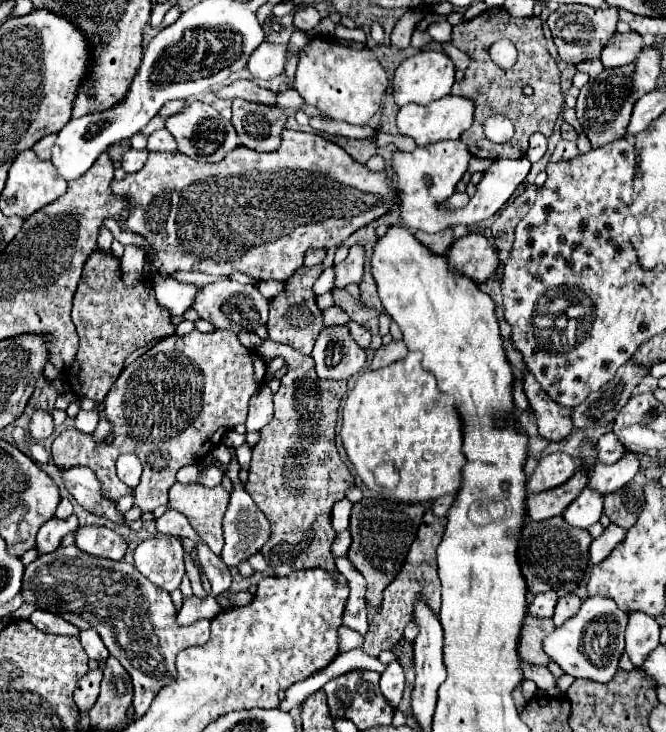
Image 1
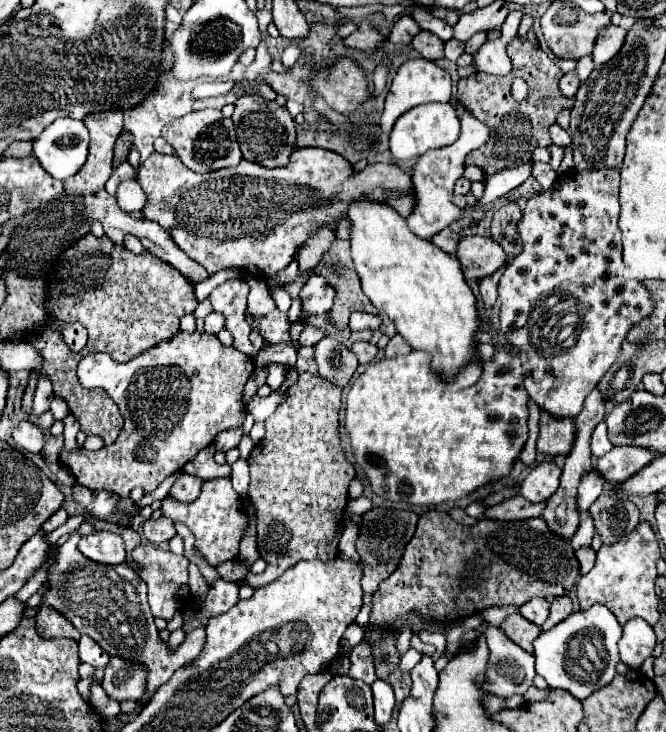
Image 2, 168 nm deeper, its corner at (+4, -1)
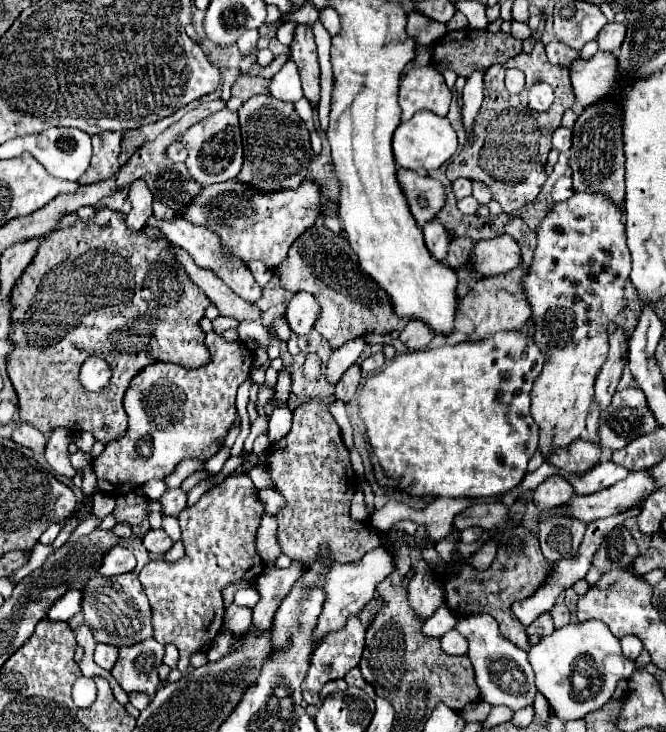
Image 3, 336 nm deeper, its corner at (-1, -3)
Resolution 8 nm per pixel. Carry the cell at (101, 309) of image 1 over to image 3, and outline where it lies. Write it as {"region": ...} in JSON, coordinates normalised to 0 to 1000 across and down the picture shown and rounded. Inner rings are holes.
{"region":[[[153,283],[141,299],[135,305],[123,305],[123,302],[114,302],[108,310],[99,310],[99,313],[87,313],[87,316],[78,316],[69,327],[63,327],[60,337],[57,337],[57,346],[54,351],[48,354],[48,359],[36,367],[33,378],[27,381],[27,389],[21,392],[21,400],[18,400],[18,417],[21,417],[21,425],[18,425],[18,447],[15,447],[15,463],[21,466],[24,477],[12,485],[12,512],[15,512],[15,520],[27,537],[27,553],[30,553],[30,575],[36,578],[45,578],[51,581],[54,586],[60,586],[63,592],[72,592],[78,589],[81,583],[102,583],[108,592],[120,592],[120,589],[135,589],[150,605],[165,605],[165,602],[174,602],[174,600],[183,600],[186,592],[189,592],[189,561],[186,561],[185,544],[189,529],[195,526],[195,518],[213,507],[219,499],[231,496],[231,493],[258,493],[258,496],[267,496],[273,501],[300,501],[300,499],[309,499],[315,493],[315,482],[312,477],[306,474],[306,452],[300,449],[297,439],[306,433],[306,425],[309,419],[315,417],[312,406],[306,400],[300,400],[300,395],[282,381],[279,370],[270,367],[270,362],[264,359],[264,354],[258,351],[258,346],[252,343],[252,327],[231,310],[216,310],[213,316],[201,318],[189,310],[189,302],[186,302],[186,294],[177,291],[177,288],[168,288],[162,283]],[[135,485],[147,485],[153,488],[156,493],[162,493],[168,499],[168,518],[165,518],[165,526],[161,526],[149,536],[126,534],[126,529],[117,523],[117,507],[120,507],[120,499],[126,496],[129,488]]]}

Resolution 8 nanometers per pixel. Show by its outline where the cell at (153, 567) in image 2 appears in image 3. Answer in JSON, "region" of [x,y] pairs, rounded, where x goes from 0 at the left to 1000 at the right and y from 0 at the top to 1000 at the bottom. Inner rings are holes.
{"region":[[[369,646],[348,649],[330,663],[312,668],[300,684],[276,701],[267,712],[273,720],[273,739],[279,747],[279,761],[264,769],[227,765],[210,780],[210,796],[225,818],[231,870],[237,878],[261,878],[270,889],[267,914],[279,917],[285,892],[306,889],[315,884],[318,873],[333,857],[336,818],[333,802],[357,791],[381,791],[393,777],[375,777],[390,766],[381,734],[396,693],[384,679],[384,665]]]}

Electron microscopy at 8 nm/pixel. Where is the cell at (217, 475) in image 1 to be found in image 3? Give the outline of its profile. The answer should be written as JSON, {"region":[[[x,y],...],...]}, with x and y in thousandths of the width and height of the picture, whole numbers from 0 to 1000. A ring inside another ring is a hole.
{"region":[[[264,665],[264,668],[252,668],[243,679],[240,679],[240,687],[243,687],[243,693],[246,693],[246,704],[258,704],[258,706],[267,706],[267,701],[273,698],[273,695],[279,695],[279,690],[282,690],[282,673],[276,671],[276,668],[270,668],[270,665]]]}

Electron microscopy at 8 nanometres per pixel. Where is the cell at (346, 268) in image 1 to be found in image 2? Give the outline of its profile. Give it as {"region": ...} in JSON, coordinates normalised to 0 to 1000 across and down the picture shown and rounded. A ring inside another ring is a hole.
{"region":[[[467,376],[464,384],[458,387],[458,392],[449,400],[452,408],[452,428],[458,436],[473,433],[473,430],[485,430],[497,422],[500,414],[500,398],[497,389],[488,381],[479,381],[476,376]]]}

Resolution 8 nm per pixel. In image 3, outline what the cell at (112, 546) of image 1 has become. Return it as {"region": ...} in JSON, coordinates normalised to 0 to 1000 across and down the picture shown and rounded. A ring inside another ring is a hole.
{"region":[[[171,745],[168,750],[162,750],[162,758],[156,758],[156,766],[150,772],[150,783],[156,788],[168,788],[168,786],[192,783],[201,775],[204,775],[204,764],[201,764],[198,753],[189,750],[186,745]]]}

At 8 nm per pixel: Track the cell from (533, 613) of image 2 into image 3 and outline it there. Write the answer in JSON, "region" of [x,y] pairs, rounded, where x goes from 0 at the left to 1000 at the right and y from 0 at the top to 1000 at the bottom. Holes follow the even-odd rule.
{"region":[[[814,837],[805,848],[799,848],[799,854],[790,857],[790,865],[793,867],[826,867],[832,862],[832,851],[829,851],[829,843],[826,837]]]}

